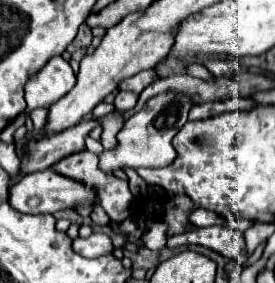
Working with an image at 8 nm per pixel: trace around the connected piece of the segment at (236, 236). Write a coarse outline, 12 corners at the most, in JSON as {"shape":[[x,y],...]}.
{"shape":[[195,227],[167,241],[169,249],[201,245],[241,259],[245,239],[227,227]]}

